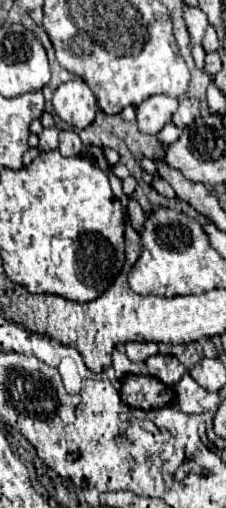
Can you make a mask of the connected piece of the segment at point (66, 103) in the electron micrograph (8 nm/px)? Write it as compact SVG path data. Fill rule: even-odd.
M84 80L60 84L52 96L54 112L76 128L86 128L96 116L96 98Z

